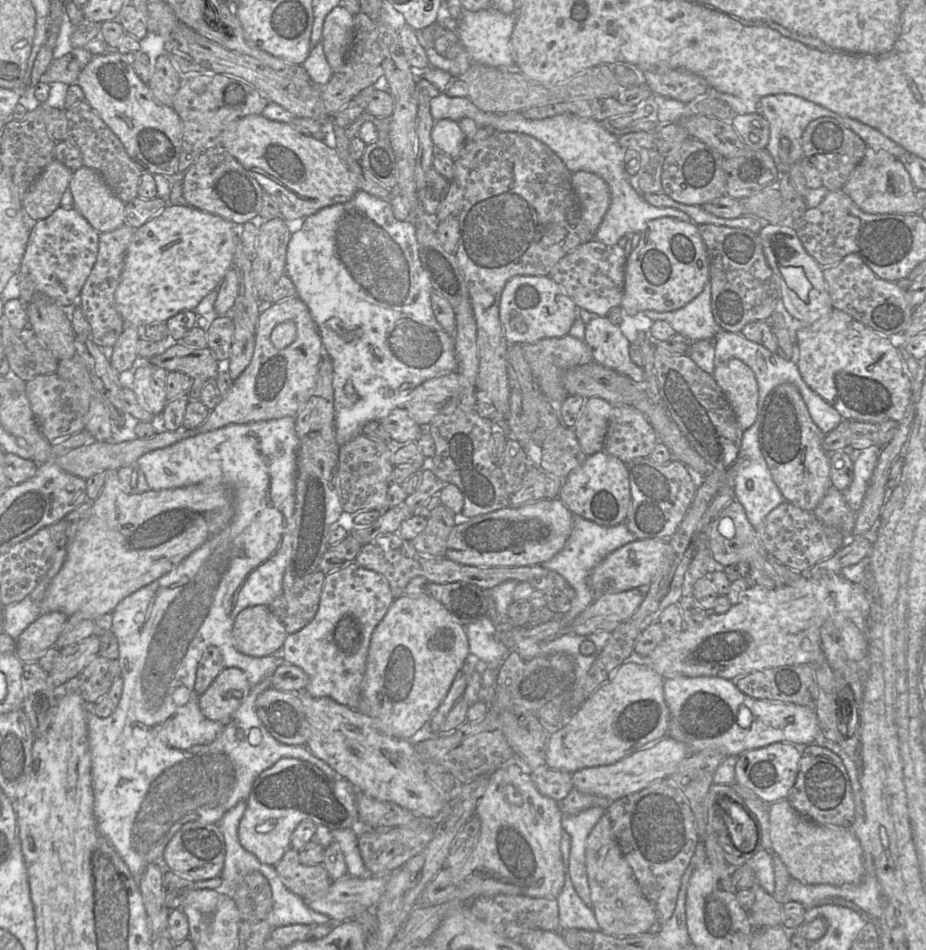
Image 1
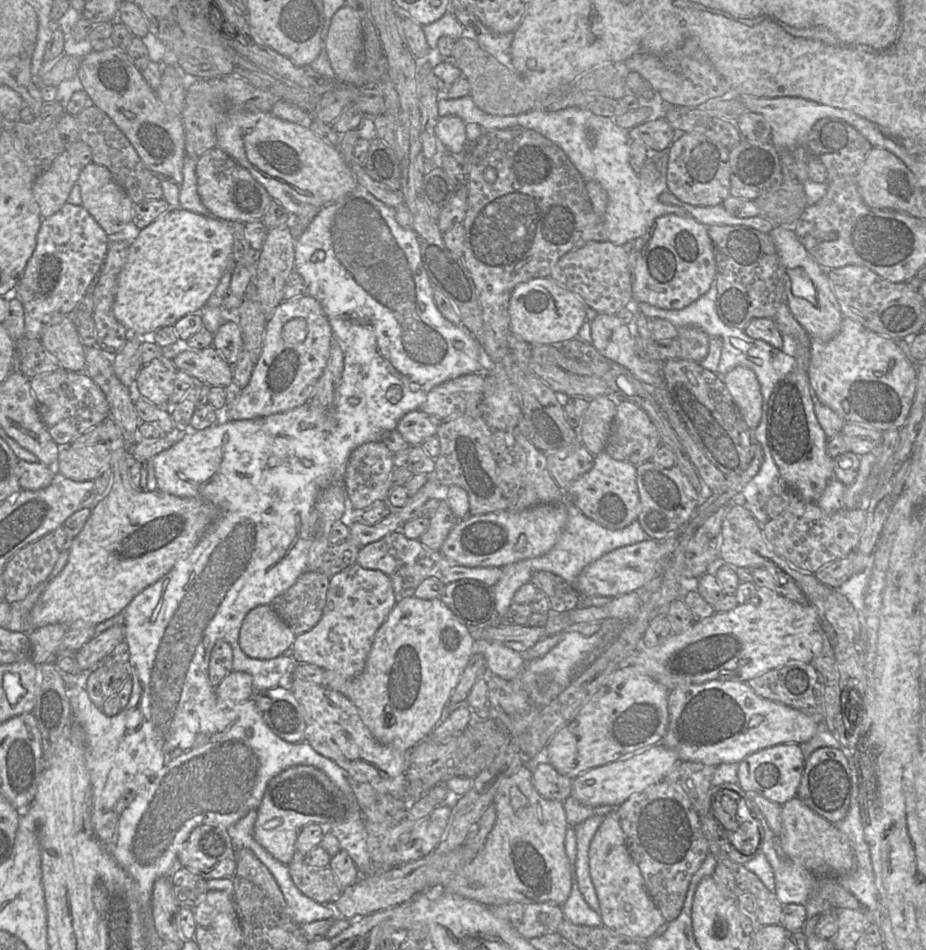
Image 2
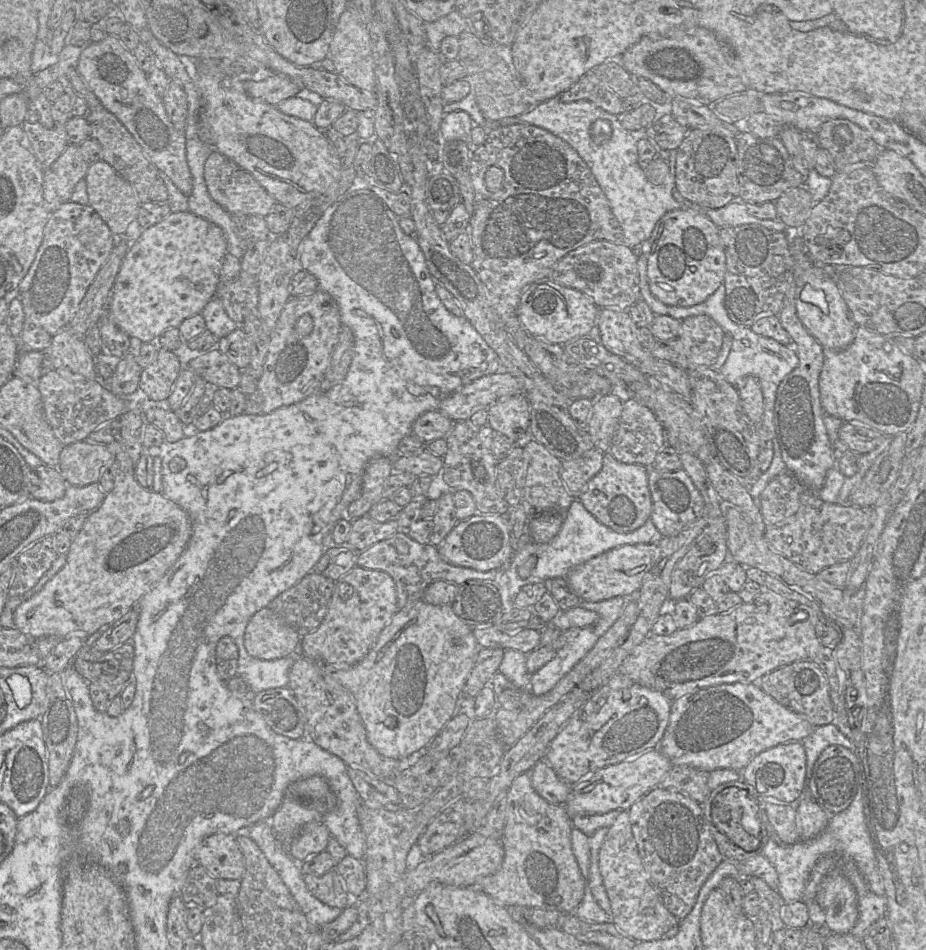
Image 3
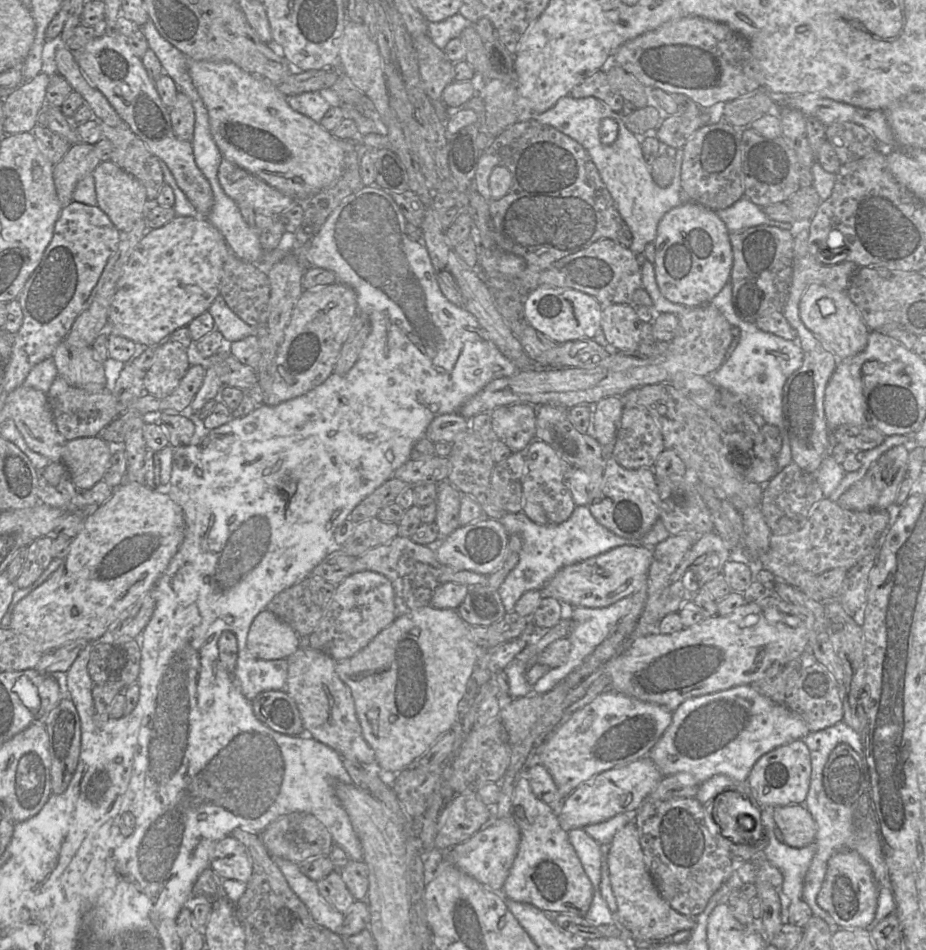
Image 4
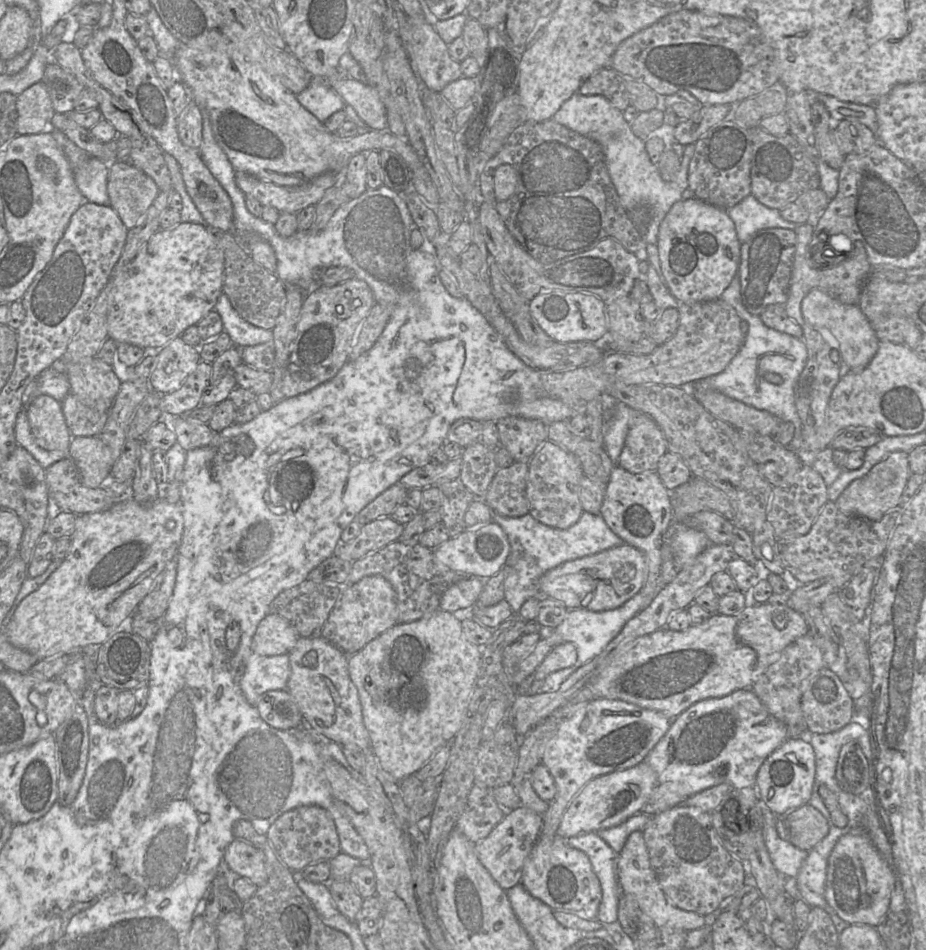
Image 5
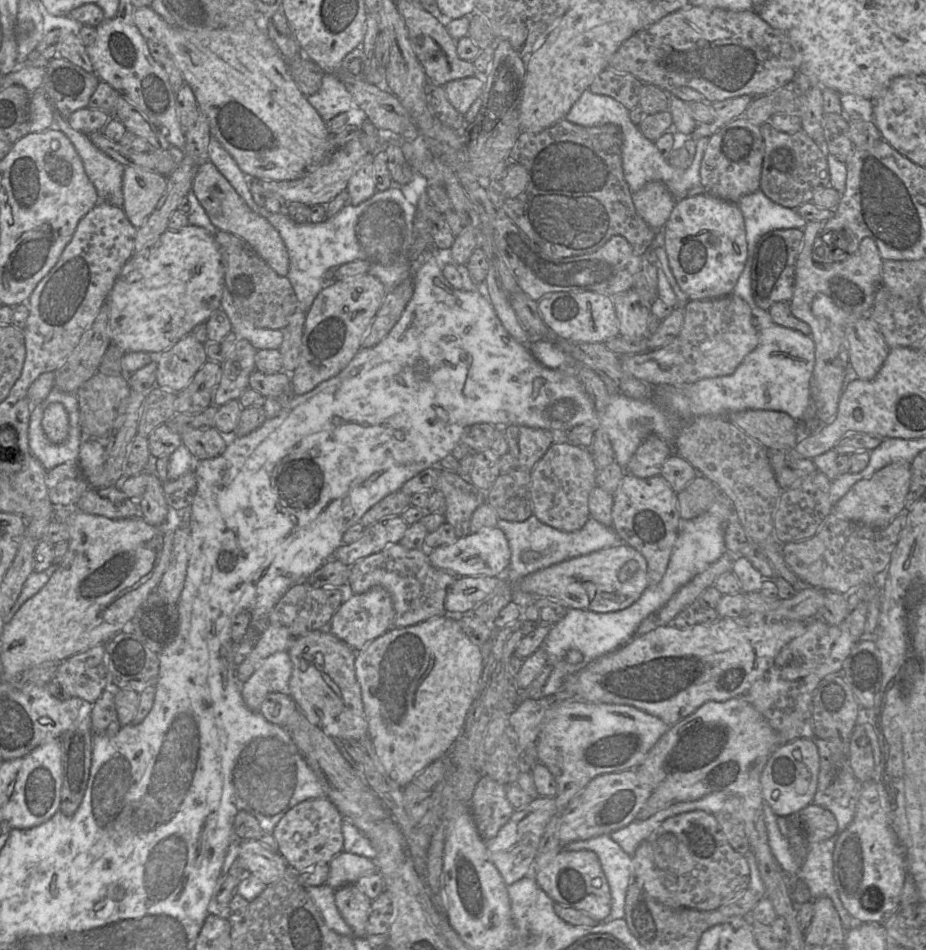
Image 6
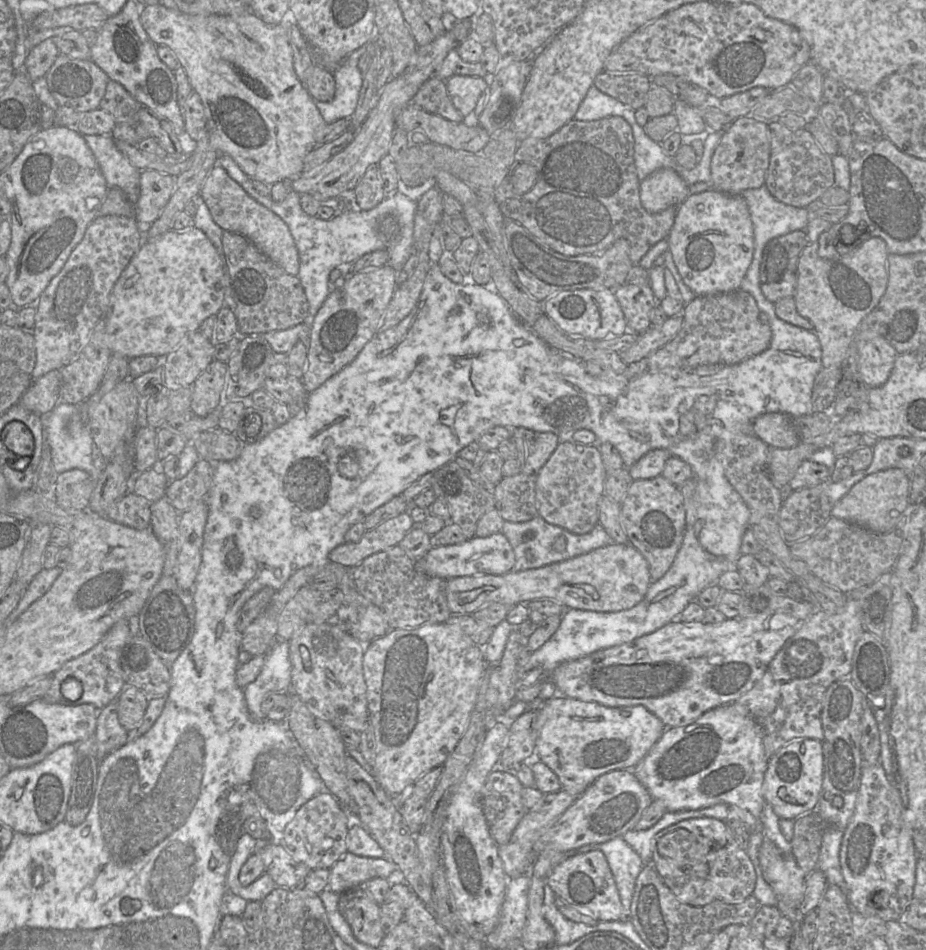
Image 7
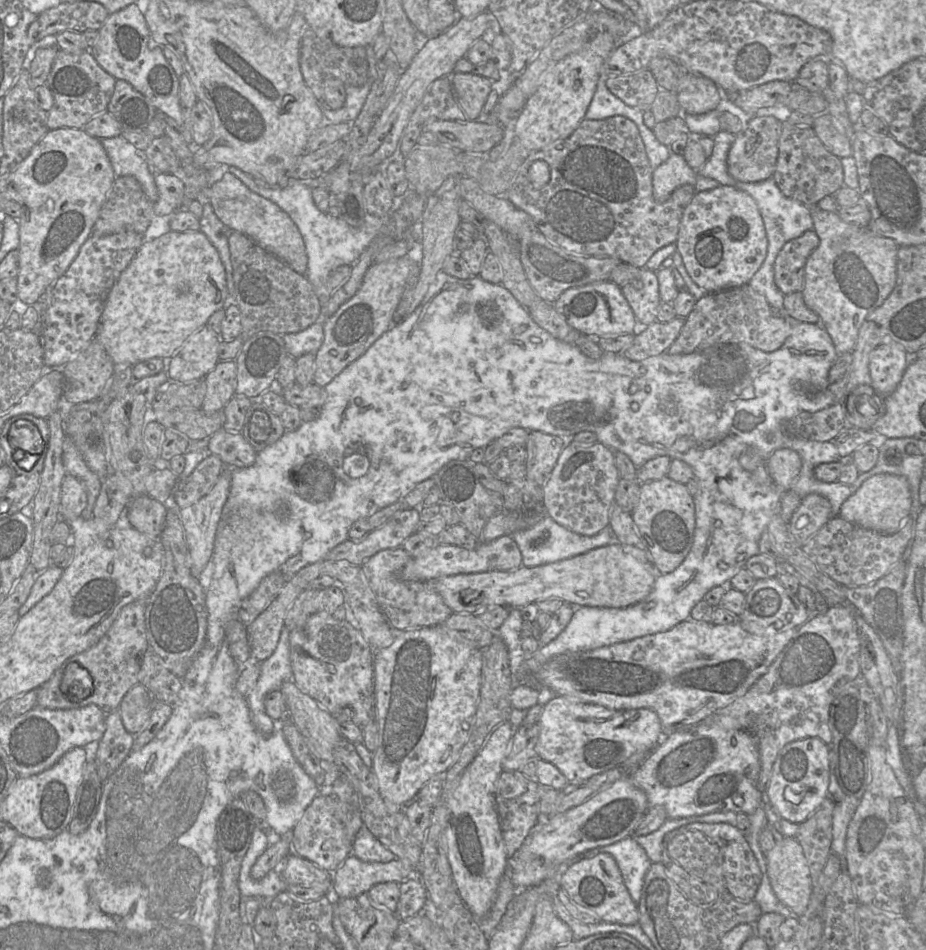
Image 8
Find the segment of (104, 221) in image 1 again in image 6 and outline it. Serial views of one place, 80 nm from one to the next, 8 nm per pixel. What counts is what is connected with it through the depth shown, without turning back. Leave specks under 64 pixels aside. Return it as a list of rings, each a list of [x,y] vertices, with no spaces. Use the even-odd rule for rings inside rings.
[[[125,167],[122,208],[135,228],[140,228],[155,209],[167,186],[167,176],[140,167]]]

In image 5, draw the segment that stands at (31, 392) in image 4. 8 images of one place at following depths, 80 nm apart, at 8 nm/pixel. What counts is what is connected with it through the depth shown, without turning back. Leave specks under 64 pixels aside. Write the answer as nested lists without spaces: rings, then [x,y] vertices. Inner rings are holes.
[[[41,394],[25,406],[31,434],[38,446],[47,450],[68,451],[72,435],[61,403]]]

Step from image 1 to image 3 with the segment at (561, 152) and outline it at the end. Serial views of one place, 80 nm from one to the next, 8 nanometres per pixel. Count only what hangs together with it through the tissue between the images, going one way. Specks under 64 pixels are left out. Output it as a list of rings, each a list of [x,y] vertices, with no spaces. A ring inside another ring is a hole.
[[[471,90],[462,100],[444,104],[443,110],[445,114],[465,111],[471,116],[475,125],[487,130],[514,124],[530,124],[543,128],[567,142],[591,169],[610,203],[613,214],[623,229],[624,245],[631,249],[650,239],[657,222],[666,213],[687,208],[677,202],[672,195],[673,189],[676,188],[675,173],[678,149],[670,151],[668,161],[670,172],[664,183],[661,185],[652,184],[647,178],[646,172],[639,165],[638,142],[623,127],[617,116],[609,114],[592,102],[580,100],[567,103],[559,98],[553,98],[539,103],[535,109],[528,113],[496,121],[488,119],[483,114],[477,104],[474,92]]]

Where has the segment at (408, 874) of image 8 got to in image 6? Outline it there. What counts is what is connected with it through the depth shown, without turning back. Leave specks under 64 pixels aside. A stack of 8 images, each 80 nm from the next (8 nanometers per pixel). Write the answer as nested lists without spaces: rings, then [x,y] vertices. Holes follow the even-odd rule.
[[[342,851],[329,863],[329,875],[326,884],[334,890],[345,885],[355,884],[367,874],[378,872],[374,859]]]

